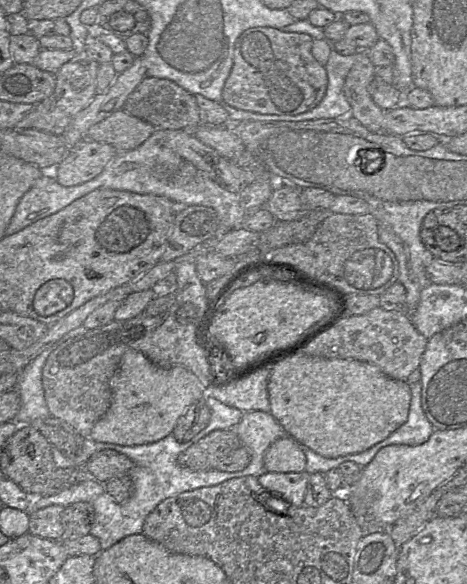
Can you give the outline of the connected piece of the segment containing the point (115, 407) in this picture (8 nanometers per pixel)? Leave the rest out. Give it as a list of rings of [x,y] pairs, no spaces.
[[[137,350],[123,354],[110,387],[110,407],[96,422],[89,437],[96,442],[122,446],[151,444],[171,434],[185,409],[203,401],[208,388],[186,367],[160,367]]]

